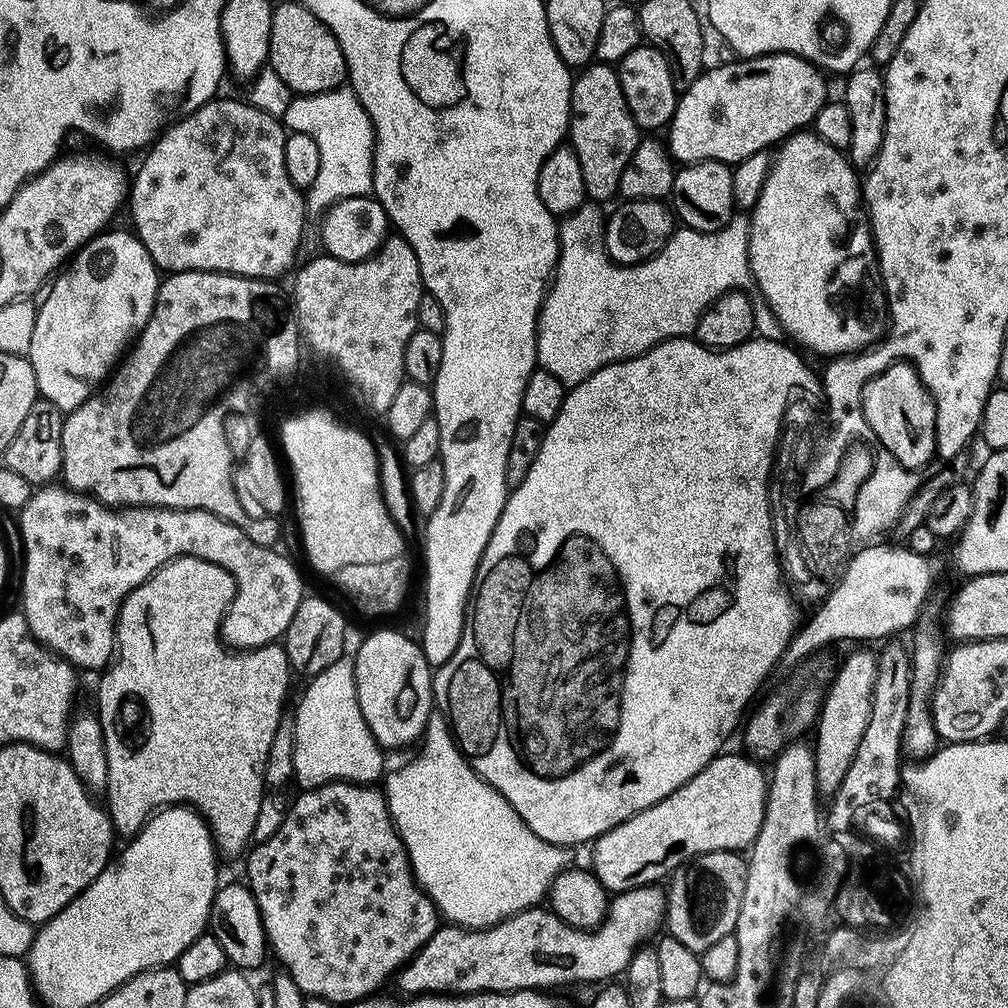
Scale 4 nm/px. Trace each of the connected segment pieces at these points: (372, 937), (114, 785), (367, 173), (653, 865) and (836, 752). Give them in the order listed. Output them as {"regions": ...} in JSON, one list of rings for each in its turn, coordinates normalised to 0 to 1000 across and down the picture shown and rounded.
{"regions":[[[[332,774],[330,778],[320,778],[314,782],[307,782],[297,787],[299,790],[290,798],[290,803],[282,810],[282,814],[274,821],[271,829],[266,829],[254,842],[251,840],[245,846],[246,870],[244,876],[249,881],[252,891],[256,895],[258,910],[262,916],[262,927],[269,947],[278,951],[277,959],[286,964],[295,975],[296,982],[303,989],[314,988],[326,992],[330,998],[347,998],[353,992],[368,989],[378,983],[381,975],[388,973],[393,965],[409,951],[409,947],[438,920],[438,913],[433,903],[433,897],[421,886],[413,868],[409,865],[409,856],[405,854],[405,845],[389,814],[385,798],[381,794],[381,787],[376,781],[360,778],[347,778],[343,774]]],[[[177,552],[174,556],[162,560],[148,575],[143,575],[141,581],[137,581],[123,594],[113,624],[113,654],[106,666],[100,670],[104,671],[100,673],[99,684],[95,687],[95,698],[99,701],[97,709],[103,725],[107,757],[105,805],[111,813],[112,822],[118,828],[120,825],[123,831],[134,829],[160,802],[186,800],[201,810],[215,842],[221,848],[223,845],[226,849],[234,849],[247,840],[246,832],[249,831],[250,824],[258,813],[258,801],[262,798],[262,786],[264,787],[262,761],[264,752],[268,748],[268,736],[272,736],[272,724],[276,724],[280,708],[284,705],[285,698],[282,697],[286,694],[286,678],[292,675],[292,668],[286,662],[286,654],[277,638],[245,645],[231,645],[223,640],[219,634],[218,621],[222,618],[222,610],[225,609],[233,591],[232,573],[227,567],[220,565],[220,562],[197,556],[195,552]]],[[[338,85],[327,91],[317,91],[314,95],[295,94],[286,103],[286,108],[280,114],[283,128],[290,131],[303,131],[315,141],[317,164],[315,177],[312,177],[309,187],[305,188],[304,198],[307,203],[318,202],[324,204],[335,198],[342,198],[348,194],[364,194],[369,190],[369,149],[373,146],[373,135],[369,132],[369,122],[353,96],[348,86]]],[[[741,749],[707,752],[691,770],[685,772],[669,788],[657,792],[649,800],[621,812],[613,819],[592,829],[587,841],[586,864],[602,881],[604,886],[623,885],[627,881],[641,881],[650,878],[659,868],[670,866],[698,845],[734,845],[745,842],[752,823],[758,814],[758,802],[762,798],[764,777],[755,759]]],[[[868,646],[843,648],[833,664],[827,667],[820,680],[819,689],[813,700],[813,708],[808,719],[810,781],[814,787],[827,788],[832,784],[833,777],[839,772],[839,764],[843,764],[843,756],[847,756],[847,748],[851,748],[851,740],[855,737],[855,727],[859,725],[859,716],[863,716],[869,652]]]]}

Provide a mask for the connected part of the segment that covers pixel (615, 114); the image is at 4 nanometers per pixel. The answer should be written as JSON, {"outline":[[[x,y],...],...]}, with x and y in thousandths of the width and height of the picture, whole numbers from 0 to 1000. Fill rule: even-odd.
{"outline":[[[588,62],[568,78],[567,115],[563,118],[563,129],[565,146],[577,165],[580,191],[591,200],[603,198],[607,193],[610,195],[617,169],[635,142],[637,131],[623,112],[615,76],[608,64]]]}

